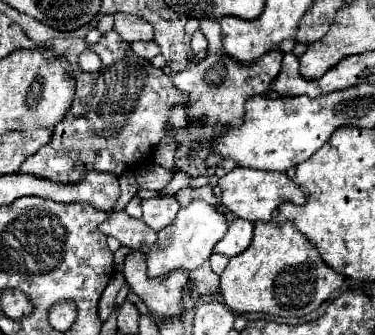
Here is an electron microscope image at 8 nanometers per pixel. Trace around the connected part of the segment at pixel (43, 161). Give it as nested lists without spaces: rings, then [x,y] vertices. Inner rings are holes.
[[[116,31],[104,33],[96,45],[88,45],[84,39],[52,39],[52,41],[40,43],[38,47],[46,59],[58,59],[64,55],[64,59],[70,63],[74,79],[76,79],[76,95],[74,95],[70,113],[66,113],[64,121],[60,121],[54,127],[50,143],[44,145],[42,149],[38,149],[32,157],[28,157],[20,165],[18,173],[28,173],[28,175],[34,175],[40,179],[50,179],[54,183],[78,183],[84,179],[84,175],[88,171],[112,173],[112,175],[120,177],[128,171],[136,171],[134,167],[142,167],[142,165],[150,163],[150,159],[154,155],[152,151],[160,143],[162,133],[166,129],[164,125],[170,119],[170,107],[184,103],[184,93],[174,87],[174,83],[170,81],[170,75],[162,73],[162,69],[152,67],[150,63],[146,63],[146,59],[136,59],[136,53],[130,49],[130,45],[126,41],[120,39],[120,35]],[[88,47],[92,51],[96,51],[102,59],[102,69],[98,73],[84,73],[78,67],[78,55]]]

